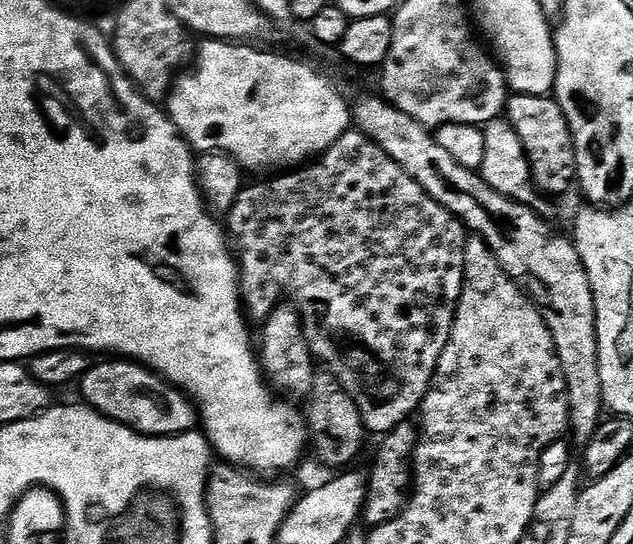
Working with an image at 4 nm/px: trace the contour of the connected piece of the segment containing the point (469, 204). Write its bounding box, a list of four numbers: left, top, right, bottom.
[352,95,604,447]

